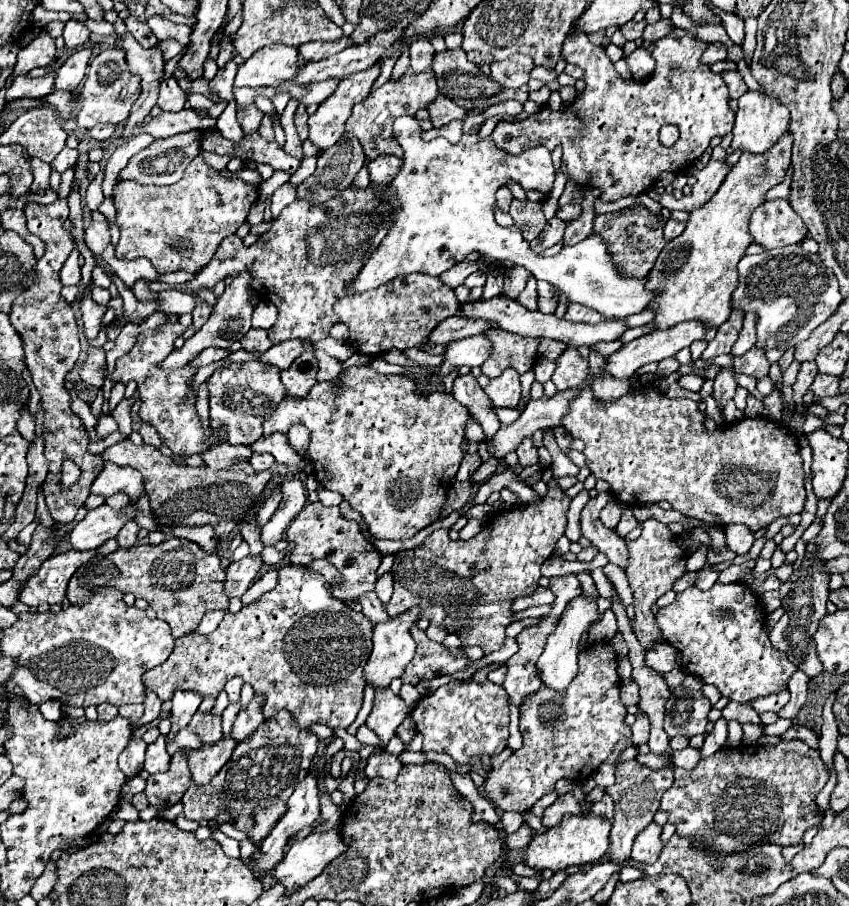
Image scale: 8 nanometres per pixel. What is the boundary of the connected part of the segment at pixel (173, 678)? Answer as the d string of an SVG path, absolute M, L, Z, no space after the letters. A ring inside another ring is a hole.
M285 565L277 569L275 589L261 595L255 603L245 605L237 615L225 613L225 619L209 635L189 633L175 641L175 649L169 659L143 675L143 685L159 695L161 701L169 701L175 689L195 691L199 697L217 697L225 683L235 675L243 677L255 689L255 695L265 695L263 717L273 719L279 711L289 711L299 727L309 723L321 723L327 727L347 729L361 709L365 677L363 667L369 659L373 625L363 613L357 613L351 605L335 599L329 591L329 583L307 569L307 565Z

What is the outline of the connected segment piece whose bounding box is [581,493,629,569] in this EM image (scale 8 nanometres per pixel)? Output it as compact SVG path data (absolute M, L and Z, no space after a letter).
M599 493L599 497L589 499L589 503L581 511L581 531L583 537L587 537L601 553L605 553L611 563L625 569L629 557L625 541L613 529L607 529L599 519L599 511L607 505L609 499L611 493Z

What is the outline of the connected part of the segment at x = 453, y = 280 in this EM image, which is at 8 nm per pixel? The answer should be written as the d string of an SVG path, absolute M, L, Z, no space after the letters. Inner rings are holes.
M461 261L461 263L453 265L451 269L443 271L439 277L445 281L445 285L449 285L451 289L455 289L457 285L461 285L461 283L465 281L465 277L467 277L467 275L475 273L477 269L479 269L479 267L477 267L477 263L471 263L471 261Z

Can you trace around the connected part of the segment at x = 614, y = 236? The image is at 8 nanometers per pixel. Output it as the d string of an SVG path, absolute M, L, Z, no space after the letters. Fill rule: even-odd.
M635 205L617 213L605 213L597 215L593 219L593 235L599 235L609 249L609 255L613 257L613 265L621 275L625 277L647 277L651 271L657 255L665 247L663 239L663 223L657 215L653 215L647 207Z

